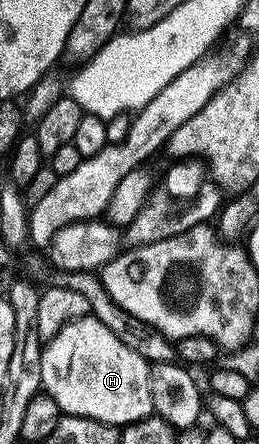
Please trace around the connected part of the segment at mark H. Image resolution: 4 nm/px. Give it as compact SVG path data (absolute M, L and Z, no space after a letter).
M86 315L83 319L78 319L69 325L65 325L65 329L61 329L61 333L57 333L57 337L46 340L45 346L42 348L42 353L42 390L46 392L46 394L51 395L53 397L53 401L57 401L59 410L64 416L76 415L82 419L96 419L99 423L126 425L128 423L136 423L137 421L146 419L148 415L154 412L155 406L153 405L153 393L149 393L149 377L151 376L151 368L147 360L142 359L137 353L133 353L133 349L129 349L129 345L125 345L125 341L121 341L121 337L117 337L117 333L113 333L113 329L105 329L105 325L101 325L101 321L97 321L94 315Z

